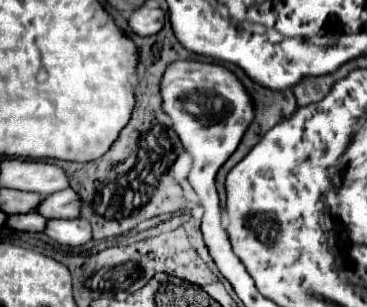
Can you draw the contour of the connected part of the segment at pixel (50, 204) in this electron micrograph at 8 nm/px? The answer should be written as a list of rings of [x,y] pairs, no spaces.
[[[64,189],[46,197],[38,213],[46,219],[76,219],[82,215],[82,199],[74,189]]]

